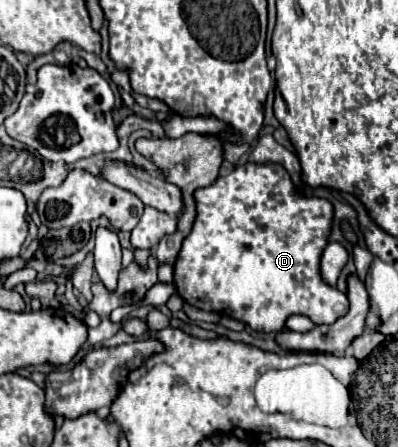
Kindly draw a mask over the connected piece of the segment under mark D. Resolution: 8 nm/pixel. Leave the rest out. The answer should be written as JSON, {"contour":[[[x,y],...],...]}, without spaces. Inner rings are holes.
{"contour":[[[277,163],[239,165],[231,173],[221,175],[213,185],[197,189],[193,197],[197,203],[197,215],[191,233],[183,239],[173,281],[177,293],[189,305],[203,311],[229,315],[261,333],[281,331],[291,315],[307,315],[317,325],[335,323],[345,315],[349,309],[347,295],[337,287],[327,285],[321,277],[321,255],[329,243],[333,223],[333,205],[327,199],[303,195],[299,189],[295,189],[289,173]],[[259,187],[271,187],[265,201],[261,201]]]}

